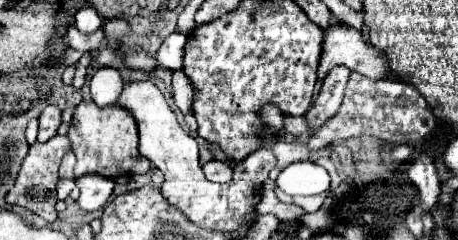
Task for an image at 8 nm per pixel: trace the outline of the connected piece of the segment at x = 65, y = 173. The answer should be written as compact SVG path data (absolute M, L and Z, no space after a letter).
M66 153L66 157L62 159L62 165L60 165L60 177L62 179L74 179L74 163L76 163L76 157L74 153Z

